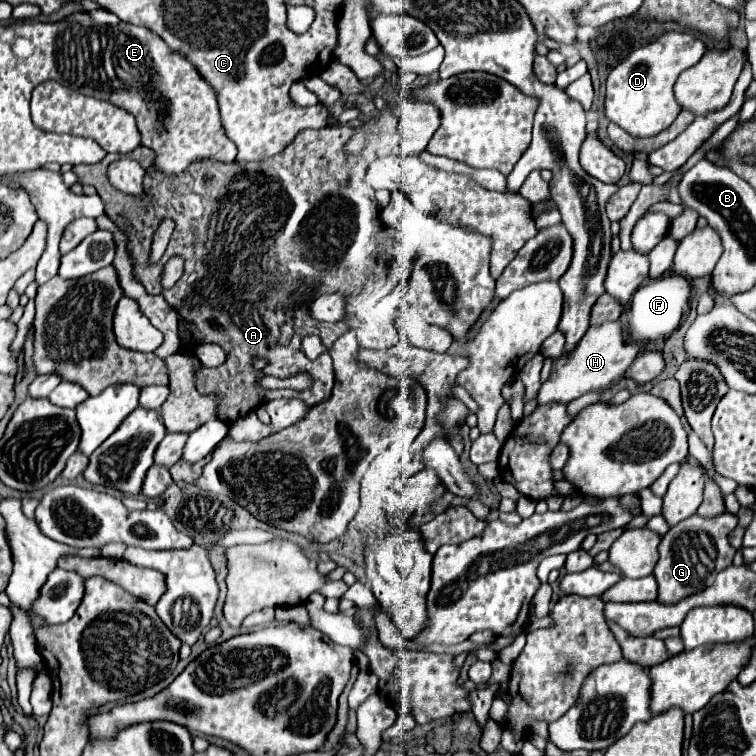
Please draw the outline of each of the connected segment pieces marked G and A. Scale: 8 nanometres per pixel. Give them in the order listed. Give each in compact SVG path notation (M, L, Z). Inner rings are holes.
M724 511L714 517L702 517L692 515L678 525L674 525L660 541L660 559L656 563L654 575L660 587L658 599L664 603L676 603L676 599L682 599L684 595L692 595L696 591L702 591L704 587L712 585L716 575L732 565L732 559L736 555L736 549L730 545L728 535L736 529L738 517Z
M324 127L324 129L304 129L300 131L294 141L278 155L274 155L268 161L260 163L218 163L212 159L204 159L200 163L194 163L184 171L184 175L178 177L168 177L160 171L152 169L152 151L148 147L138 147L128 157L134 157L144 169L144 187L148 187L148 195L156 199L148 211L140 209L140 203L132 203L132 199L124 199L106 177L106 167L112 161L112 155L106 155L100 163L96 165L76 165L72 171L78 177L80 185L92 185L96 187L98 195L102 197L106 205L106 215L126 233L128 237L128 253L134 259L134 275L140 279L140 283L146 287L148 293L158 295L162 293L168 305L178 313L178 317L184 321L186 329L190 331L188 341L182 341L180 353L196 357L194 349L204 343L216 343L226 351L226 363L208 369L200 365L194 373L196 387L200 393L220 393L224 399L220 403L220 419L226 423L232 423L258 405L272 401L272 399L302 399L308 405L316 405L322 399L329 397L334 385L335 377L333 361L328 351L324 351L316 361L308 361L304 357L302 339L308 335L316 335L322 339L324 347L332 347L332 343L348 329L348 325L340 323L322 323L316 321L310 315L310 305L326 293L342 293L350 295L358 287L364 285L364 275L366 267L370 265L370 249L368 247L378 247L376 235L380 235L380 219L378 219L378 209L374 199L368 199L352 189L346 187L346 171L350 171L352 164L344 157L344 149L340 149L340 135L338 127ZM162 219L174 219L176 229L172 233L172 239L168 243L168 249L164 257L156 263L148 263L150 255L150 245L152 245L152 235ZM172 255L182 255L186 259L184 265L184 275L182 279L172 287L164 289L160 285L160 273L164 263ZM292 321L294 323L294 337L288 347L282 347L278 343L278 331L280 325ZM264 357L268 361L266 373L286 379L298 371L308 371L314 377L314 385L310 391L294 391L294 389L260 389L254 381L254 359Z

